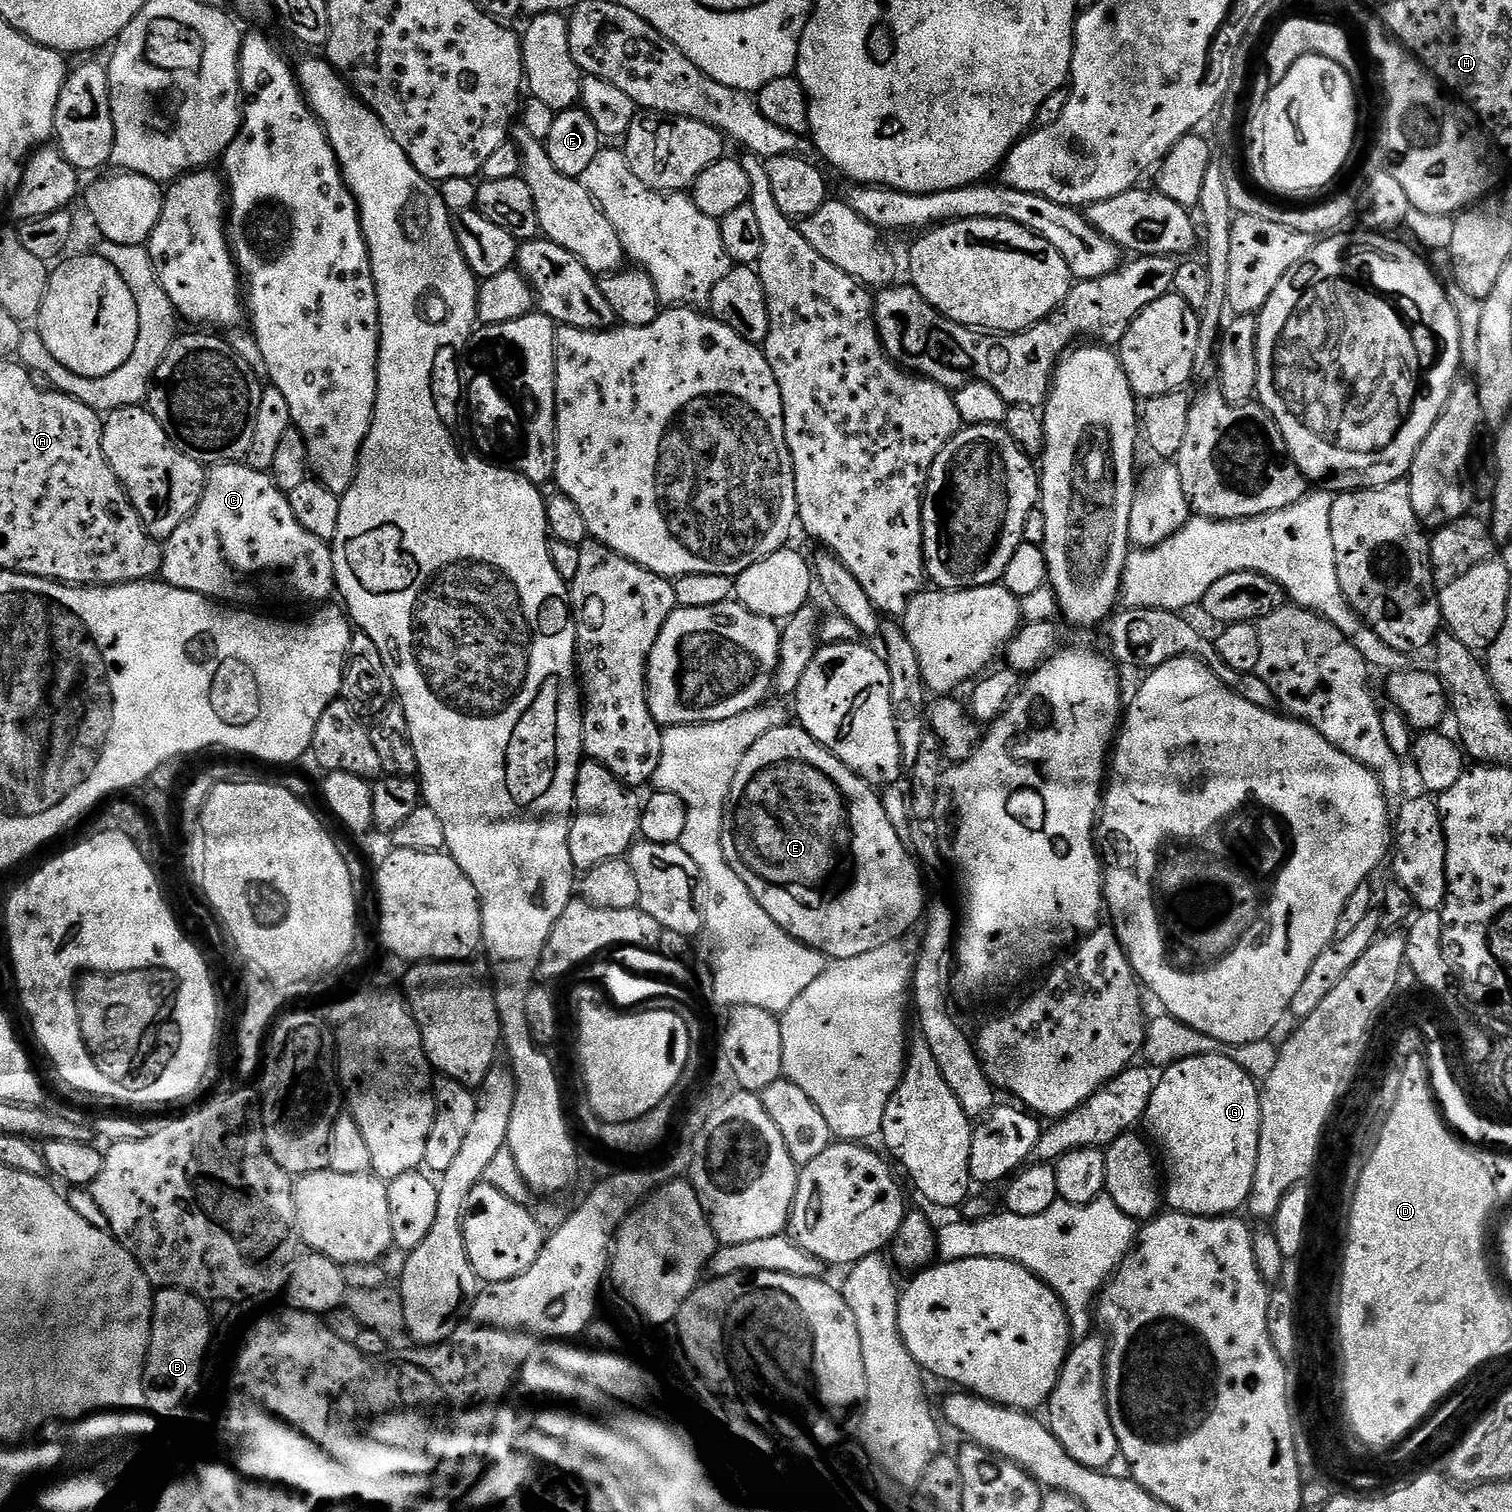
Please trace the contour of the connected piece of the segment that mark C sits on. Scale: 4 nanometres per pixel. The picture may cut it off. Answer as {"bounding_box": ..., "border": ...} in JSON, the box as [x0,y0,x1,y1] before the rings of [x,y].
{"bounding_box":[159,462,336,606],"border":[[[229,462],[227,464],[214,464],[207,469],[204,477],[204,493],[198,502],[196,508],[183,522],[178,526],[178,530],[174,530],[174,534],[170,534],[170,538],[163,541],[164,557],[162,558],[162,566],[159,575],[164,583],[174,586],[180,590],[190,590],[197,592],[210,600],[217,602],[227,602],[232,606],[248,606],[252,599],[256,596],[256,588],[268,592],[285,592],[288,596],[293,596],[296,600],[324,600],[328,595],[333,595],[336,588],[336,575],[334,574],[334,558],[329,541],[322,538],[314,538],[314,534],[310,534],[310,530],[306,530],[306,526],[302,526],[298,522],[298,518],[294,518],[294,510],[290,510],[290,502],[287,495],[280,491],[280,488],[272,481],[268,472],[259,472],[254,470],[246,462]]]}

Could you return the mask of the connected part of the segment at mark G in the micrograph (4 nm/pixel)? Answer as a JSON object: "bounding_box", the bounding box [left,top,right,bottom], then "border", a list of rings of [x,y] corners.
{"bounding_box":[1146,1051,1262,1216],"border":[[[1219,1051],[1204,1056],[1188,1057],[1165,1067],[1160,1073],[1160,1081],[1154,1090],[1154,1098],[1150,1098],[1146,1124],[1156,1131],[1162,1147],[1168,1151],[1172,1159],[1172,1181],[1167,1181],[1168,1196],[1166,1192],[1167,1207],[1173,1212],[1193,1212],[1195,1216],[1226,1216],[1239,1213],[1245,1207],[1252,1193],[1258,1170],[1258,1152],[1260,1150],[1260,1127],[1262,1126],[1262,1110],[1260,1109],[1260,1088],[1254,1077],[1238,1063],[1231,1055],[1222,1056]]]}

